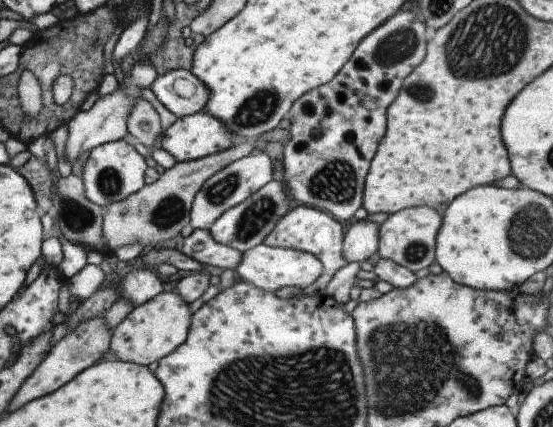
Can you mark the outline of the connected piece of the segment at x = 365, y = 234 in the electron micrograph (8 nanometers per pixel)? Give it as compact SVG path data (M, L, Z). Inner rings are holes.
M359 220L348 227L341 248L344 262L365 261L377 251L378 226L370 221Z

